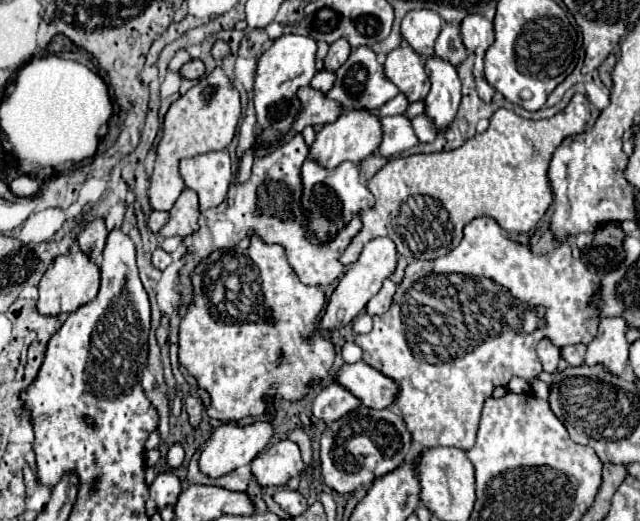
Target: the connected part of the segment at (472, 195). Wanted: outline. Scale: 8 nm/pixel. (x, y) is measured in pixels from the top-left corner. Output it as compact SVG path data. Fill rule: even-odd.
M579 93L573 95L565 109L541 121L527 121L513 111L497 109L489 129L461 149L391 159L367 183L377 203L361 215L363 229L343 253L343 265L355 263L365 243L375 237L389 237L397 243L401 237L415 259L443 257L461 243L463 227L483 215L493 217L507 233L531 231L553 199L547 181L553 151L565 137L583 133L591 117L589 101Z

